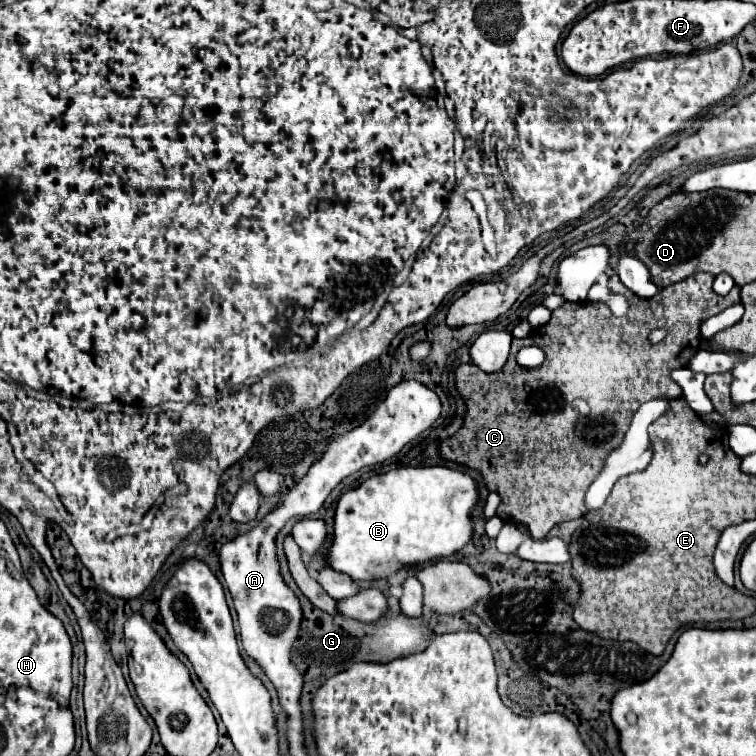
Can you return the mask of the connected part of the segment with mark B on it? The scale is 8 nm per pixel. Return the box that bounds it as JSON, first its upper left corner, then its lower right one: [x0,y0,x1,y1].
[329,466,479,580]

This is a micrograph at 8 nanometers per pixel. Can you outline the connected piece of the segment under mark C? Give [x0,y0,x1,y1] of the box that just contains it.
[441,274,741,538]

